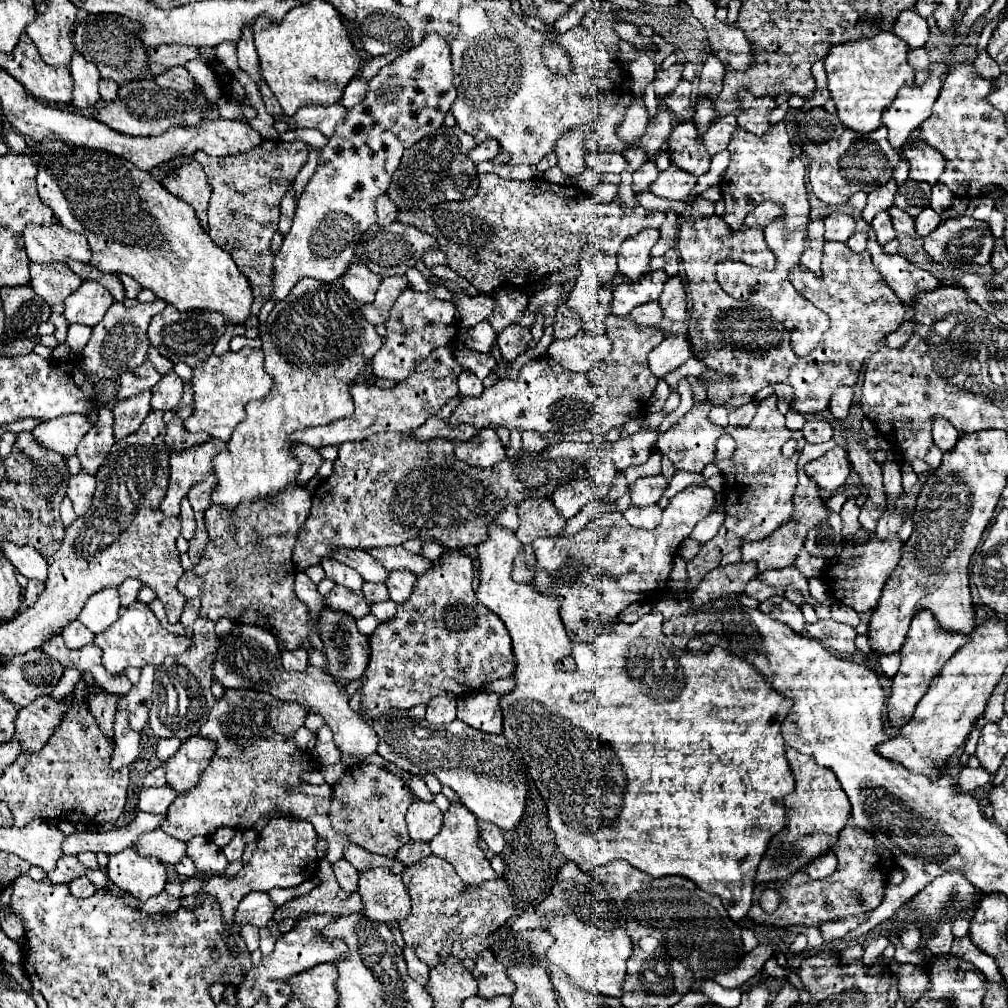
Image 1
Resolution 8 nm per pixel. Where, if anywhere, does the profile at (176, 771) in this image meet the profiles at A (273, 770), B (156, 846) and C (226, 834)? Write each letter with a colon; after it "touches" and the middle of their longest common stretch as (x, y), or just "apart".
A: touches (206, 766)
B: apart
C: apart

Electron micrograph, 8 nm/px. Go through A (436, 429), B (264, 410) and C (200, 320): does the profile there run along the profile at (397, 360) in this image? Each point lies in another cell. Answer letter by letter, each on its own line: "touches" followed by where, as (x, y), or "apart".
A: apart
B: touches (377, 351)
C: apart

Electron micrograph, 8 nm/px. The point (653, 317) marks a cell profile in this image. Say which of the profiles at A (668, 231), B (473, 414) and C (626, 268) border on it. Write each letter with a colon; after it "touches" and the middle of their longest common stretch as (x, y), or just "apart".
A: apart
B: touches (643, 325)
C: apart

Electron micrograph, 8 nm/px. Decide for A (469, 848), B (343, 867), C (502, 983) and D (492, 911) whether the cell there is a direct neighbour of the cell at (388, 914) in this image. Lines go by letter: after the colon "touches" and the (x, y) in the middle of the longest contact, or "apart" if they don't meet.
A: apart
B: touches (357, 882)
C: apart
D: touches (409, 900)

